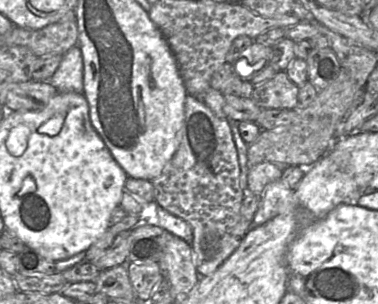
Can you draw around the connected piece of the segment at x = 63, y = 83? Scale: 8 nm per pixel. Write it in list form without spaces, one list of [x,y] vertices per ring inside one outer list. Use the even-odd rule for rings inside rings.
[[[79,45],[69,49],[50,79],[50,84],[58,92],[74,92],[84,94],[84,64]]]

